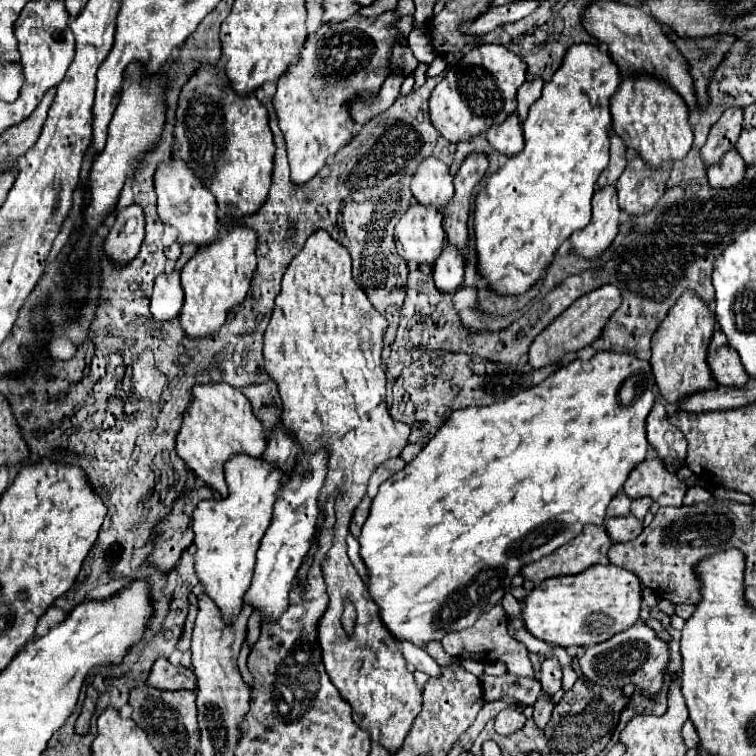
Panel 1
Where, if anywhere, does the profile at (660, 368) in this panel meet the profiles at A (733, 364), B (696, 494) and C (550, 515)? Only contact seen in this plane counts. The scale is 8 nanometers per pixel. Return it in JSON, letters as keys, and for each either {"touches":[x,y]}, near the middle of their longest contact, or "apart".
{"A":{"touches":[707,360]},"B":"apart","C":{"touches":[653,374]}}

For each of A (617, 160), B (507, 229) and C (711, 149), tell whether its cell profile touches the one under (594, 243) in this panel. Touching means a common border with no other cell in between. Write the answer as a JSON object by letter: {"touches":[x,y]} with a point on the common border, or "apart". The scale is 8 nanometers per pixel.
{"A":{"touches":[605,186]},"B":{"touches":[590,215]},"C":"apart"}

